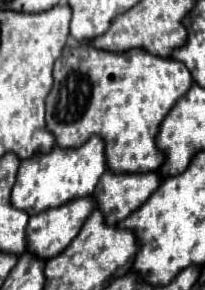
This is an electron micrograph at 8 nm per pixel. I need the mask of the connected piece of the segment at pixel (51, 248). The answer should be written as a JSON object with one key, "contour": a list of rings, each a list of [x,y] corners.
{"contour":[[[84,196],[70,200],[70,204],[48,208],[36,216],[30,216],[26,228],[28,250],[34,248],[34,252],[38,252],[38,256],[46,256],[46,260],[54,258],[78,236],[82,224],[94,208],[96,200],[92,196]]]}

